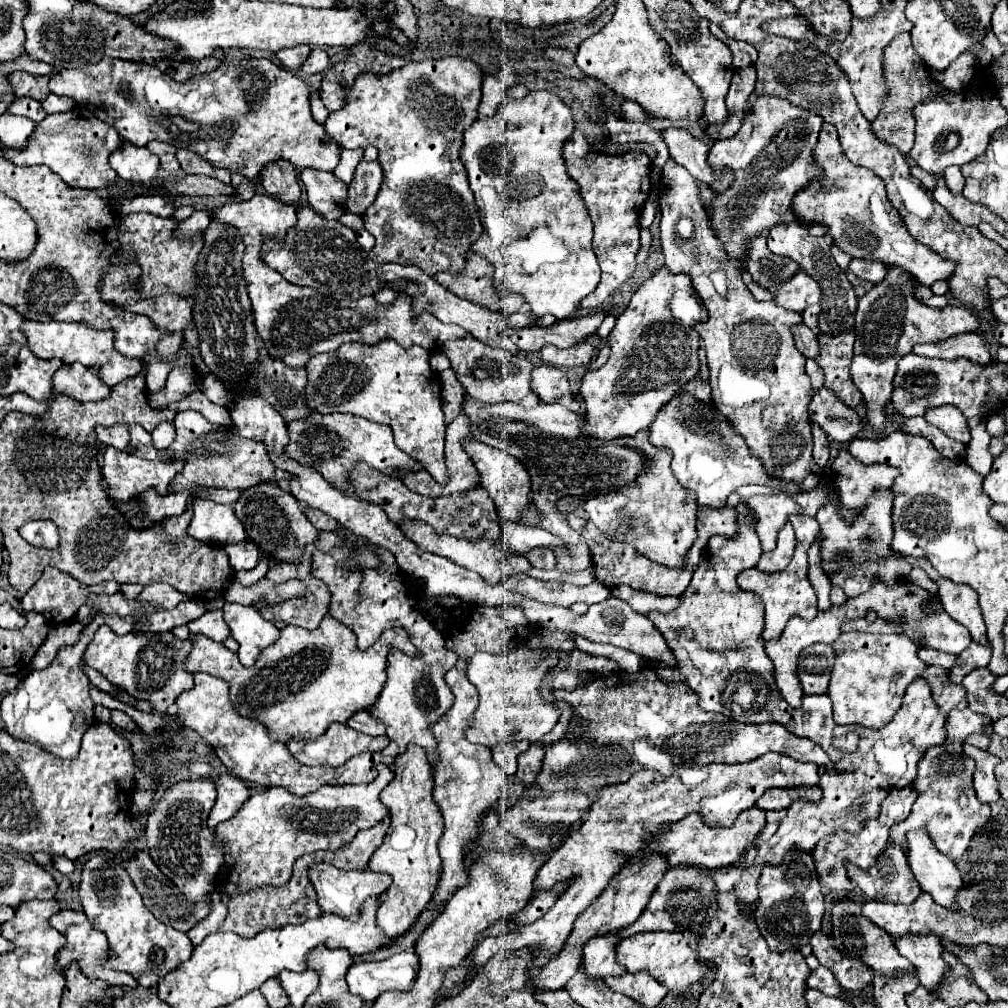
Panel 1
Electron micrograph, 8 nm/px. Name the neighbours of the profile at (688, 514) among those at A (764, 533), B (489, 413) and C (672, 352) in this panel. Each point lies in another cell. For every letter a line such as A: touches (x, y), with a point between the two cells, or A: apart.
A: apart
B: touches (643, 453)
C: touches (626, 435)

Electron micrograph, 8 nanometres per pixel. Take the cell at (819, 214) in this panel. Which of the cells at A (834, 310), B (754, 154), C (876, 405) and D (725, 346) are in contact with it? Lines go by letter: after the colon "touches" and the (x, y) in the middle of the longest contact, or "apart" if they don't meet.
A: touches (801, 222)
B: touches (813, 178)
C: touches (905, 271)
D: apart

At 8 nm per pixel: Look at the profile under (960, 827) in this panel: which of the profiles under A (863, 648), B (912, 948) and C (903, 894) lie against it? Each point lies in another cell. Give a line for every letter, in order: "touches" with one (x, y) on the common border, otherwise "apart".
A: touches (955, 709)
B: apart
C: touches (897, 844)

